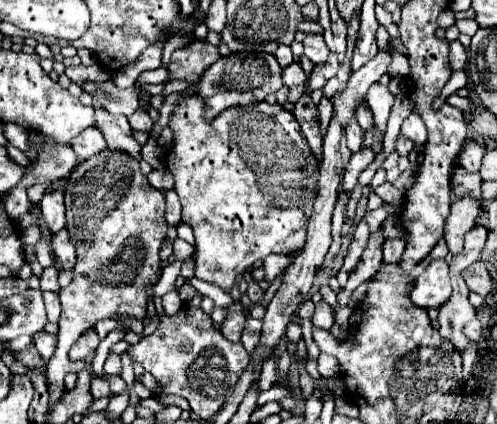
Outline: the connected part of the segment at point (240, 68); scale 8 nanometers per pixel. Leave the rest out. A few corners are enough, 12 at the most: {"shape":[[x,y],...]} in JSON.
{"shape":[[238,52],[204,72],[206,120],[284,86],[274,54]]}

